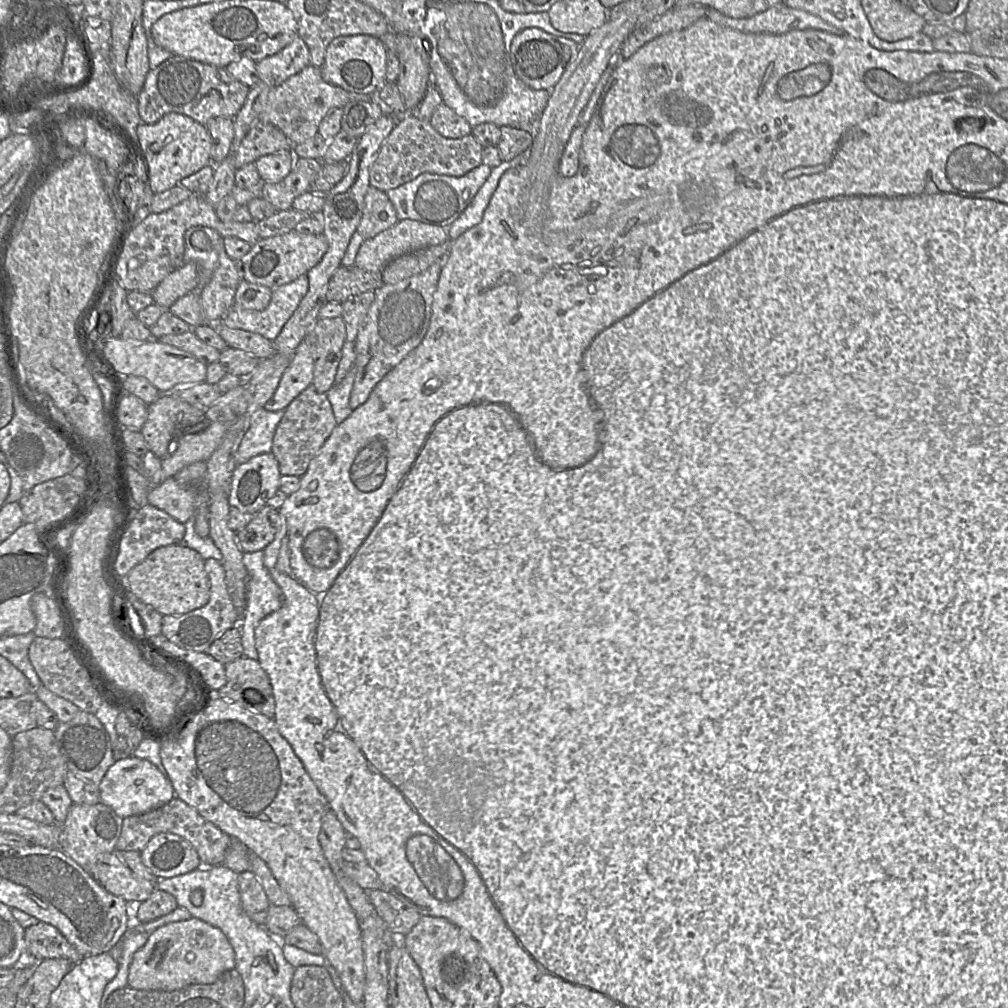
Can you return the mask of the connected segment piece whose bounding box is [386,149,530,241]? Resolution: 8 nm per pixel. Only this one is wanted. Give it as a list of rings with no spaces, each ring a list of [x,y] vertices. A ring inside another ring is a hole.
[[[530,149],[510,161],[502,161],[497,167],[491,168],[482,163],[459,177],[425,172],[386,193],[395,207],[398,221],[411,219],[446,228],[449,241],[453,241],[482,221],[502,174],[510,168],[526,164],[529,157]]]

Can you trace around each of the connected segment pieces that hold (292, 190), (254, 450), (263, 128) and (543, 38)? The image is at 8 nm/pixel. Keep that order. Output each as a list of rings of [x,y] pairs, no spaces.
[[[296,158],[292,170],[283,180],[263,184],[261,197],[270,202],[276,211],[292,208],[294,199],[309,191],[323,163],[320,159]]]
[[[263,407],[251,416],[250,425],[236,452],[236,466],[254,456],[272,452],[273,437],[284,411],[267,411]]]
[[[258,120],[251,126],[235,153],[236,170],[248,163],[255,163],[264,155],[292,150],[293,146],[280,129]]]
[[[530,27],[518,32],[510,46],[510,60],[516,76],[533,89],[552,90],[568,64],[575,60],[580,45],[572,40]]]

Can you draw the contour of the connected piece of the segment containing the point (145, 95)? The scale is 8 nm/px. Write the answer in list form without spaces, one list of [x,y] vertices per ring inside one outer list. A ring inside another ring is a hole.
[[[173,56],[150,69],[137,96],[138,112],[145,124],[154,124],[168,113],[180,113],[205,125],[215,117],[235,118],[246,102],[250,87],[235,79],[226,68]]]

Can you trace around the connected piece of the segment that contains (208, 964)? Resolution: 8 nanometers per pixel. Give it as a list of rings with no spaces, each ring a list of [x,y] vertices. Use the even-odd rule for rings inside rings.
[[[198,918],[172,922],[154,930],[146,944],[133,955],[128,974],[128,986],[136,990],[180,990],[194,984],[210,984],[222,974],[235,969],[235,952],[225,934]]]

